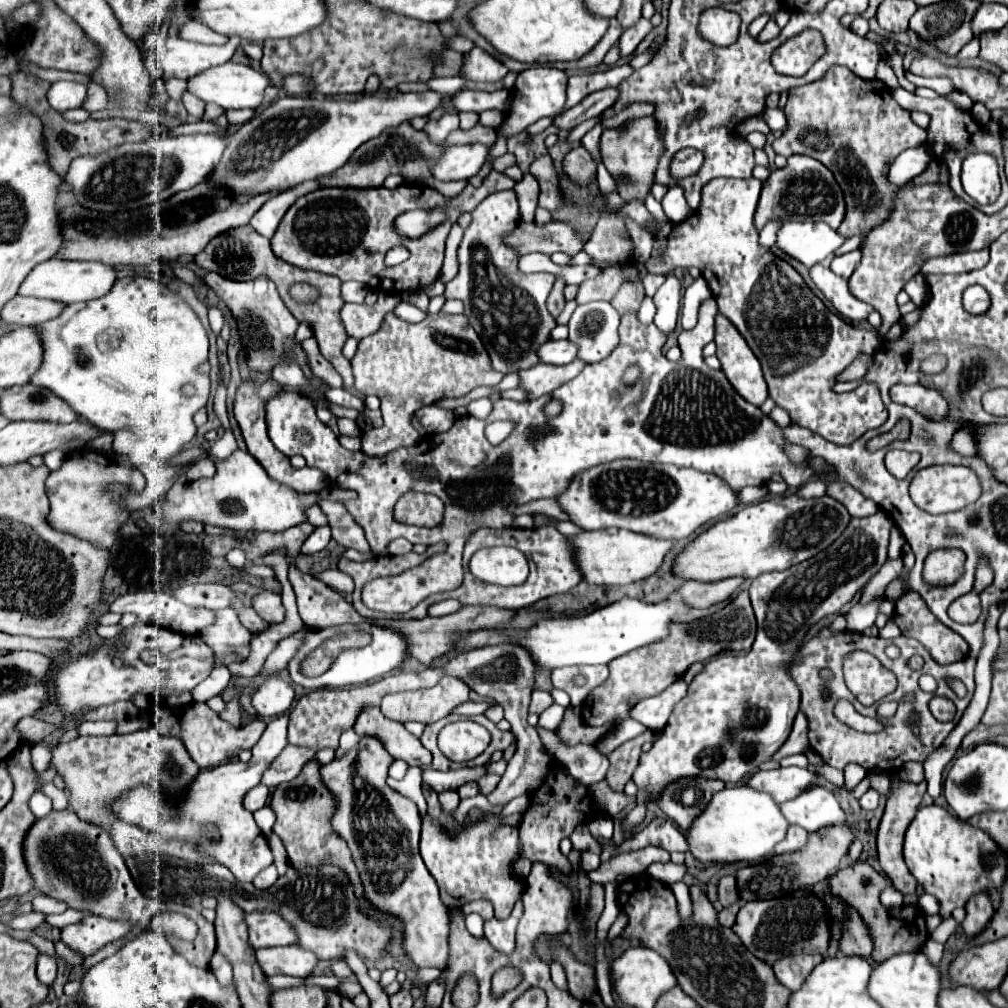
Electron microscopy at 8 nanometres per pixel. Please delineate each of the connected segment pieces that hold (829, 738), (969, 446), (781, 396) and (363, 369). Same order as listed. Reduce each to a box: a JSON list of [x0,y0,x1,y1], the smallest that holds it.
[[790,627,976,775],[950,429,977,455],[646,177,888,445],[352,313,502,457]]

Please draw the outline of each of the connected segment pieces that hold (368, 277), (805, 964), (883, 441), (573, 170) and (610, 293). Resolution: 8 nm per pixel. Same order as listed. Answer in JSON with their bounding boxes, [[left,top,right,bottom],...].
[[272,171,516,293],[774,955,822,993],[866,427,902,451],[564,145,596,181],[576,265,626,303]]

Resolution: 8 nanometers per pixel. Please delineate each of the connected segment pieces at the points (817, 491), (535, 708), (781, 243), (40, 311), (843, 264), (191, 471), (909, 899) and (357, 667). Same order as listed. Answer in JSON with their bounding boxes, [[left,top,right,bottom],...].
[[796,479,826,497],[529,691,552,713],[776,221,846,267],[2,295,66,325],[830,251,860,279],[186,457,216,481],[904,895,938,915],[288,625,406,689]]

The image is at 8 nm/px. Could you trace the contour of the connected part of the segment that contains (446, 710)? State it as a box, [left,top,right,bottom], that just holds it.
[380,677,470,725]

